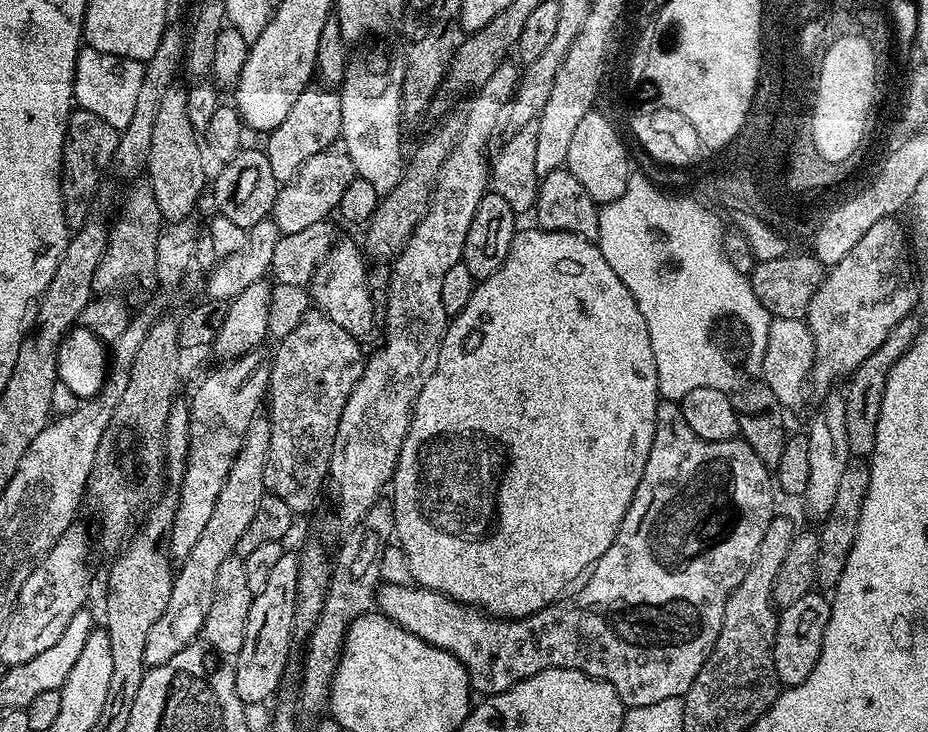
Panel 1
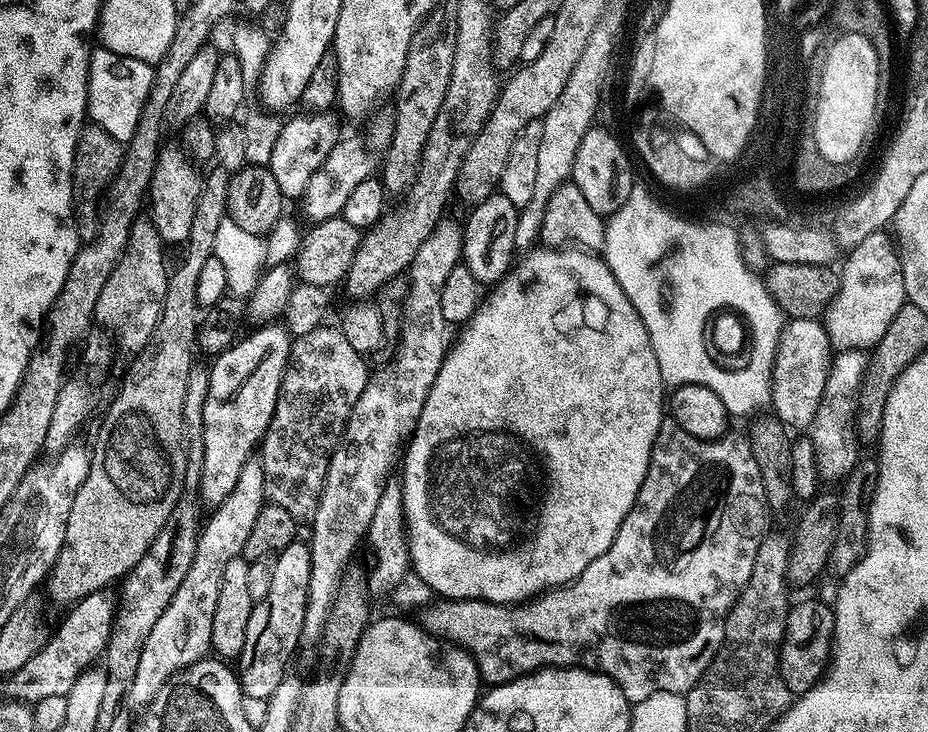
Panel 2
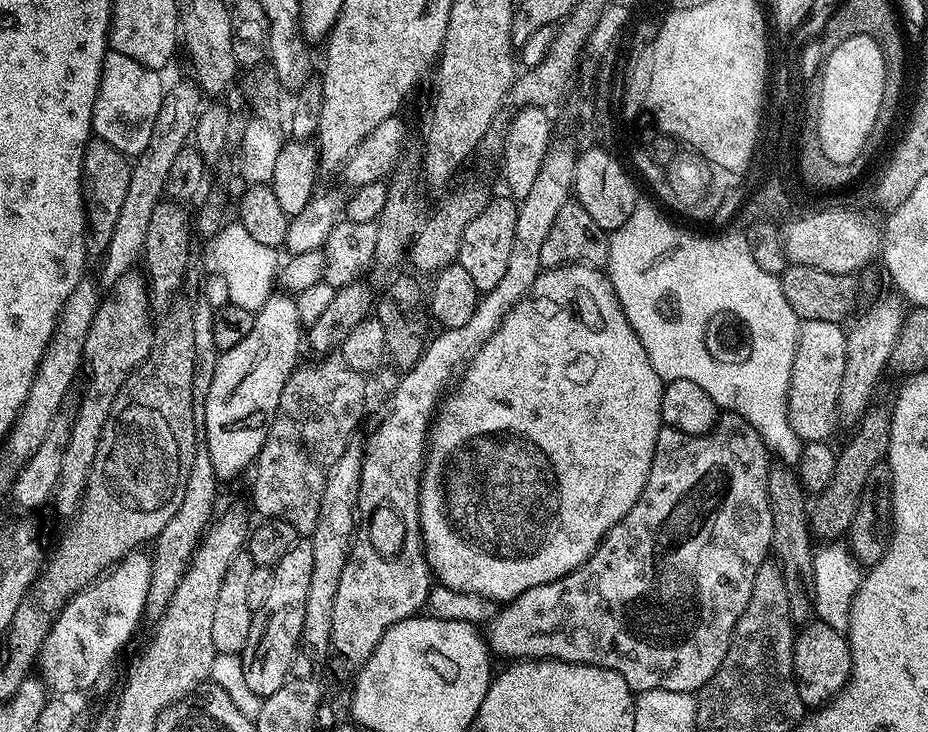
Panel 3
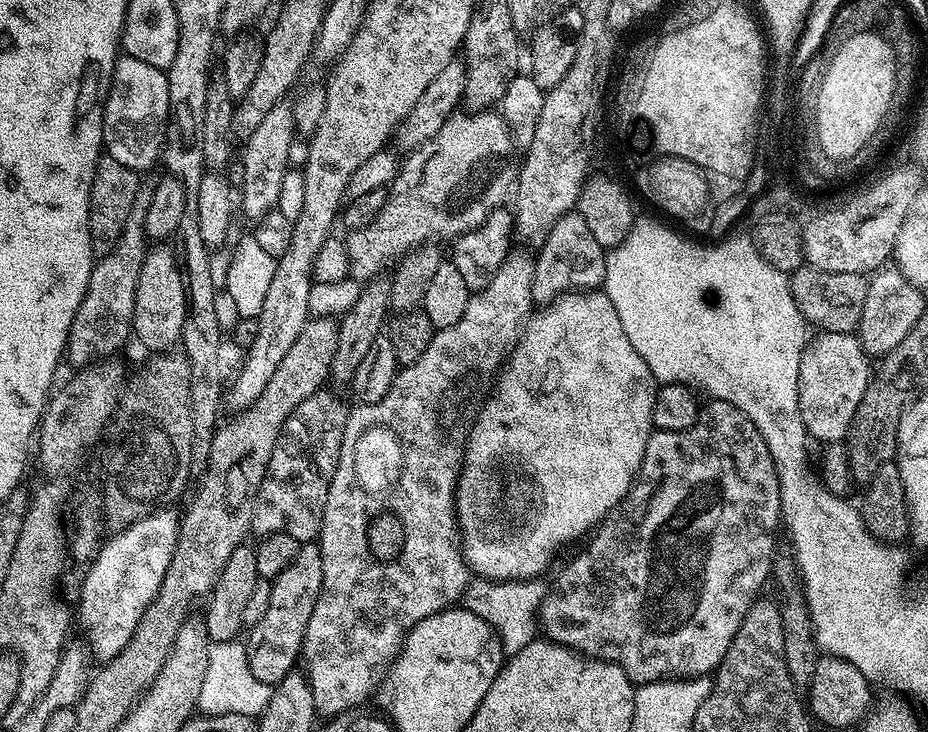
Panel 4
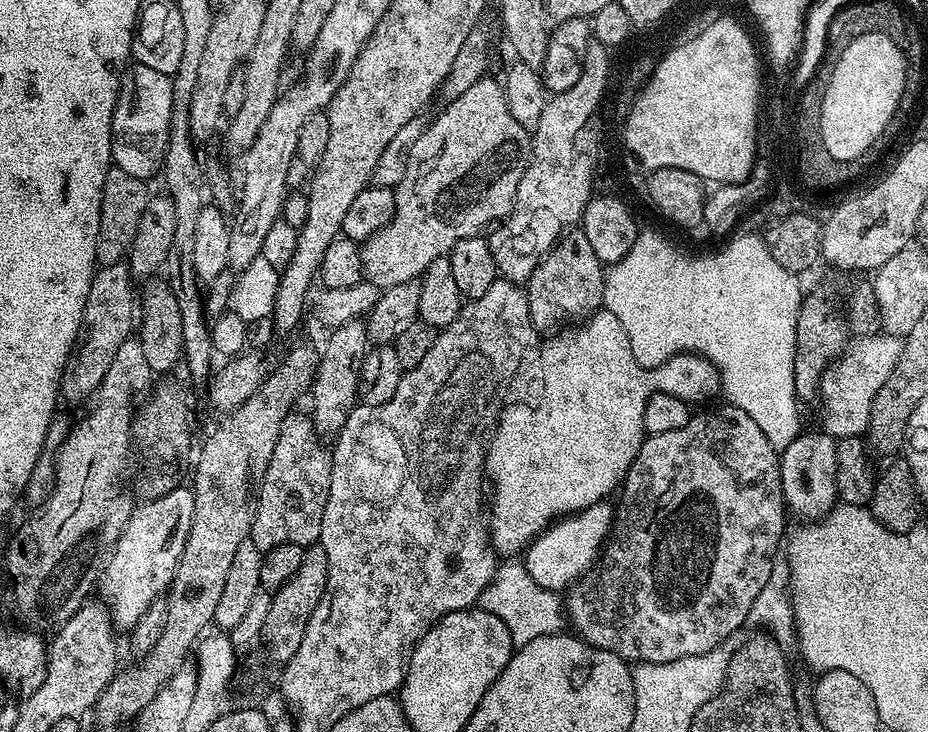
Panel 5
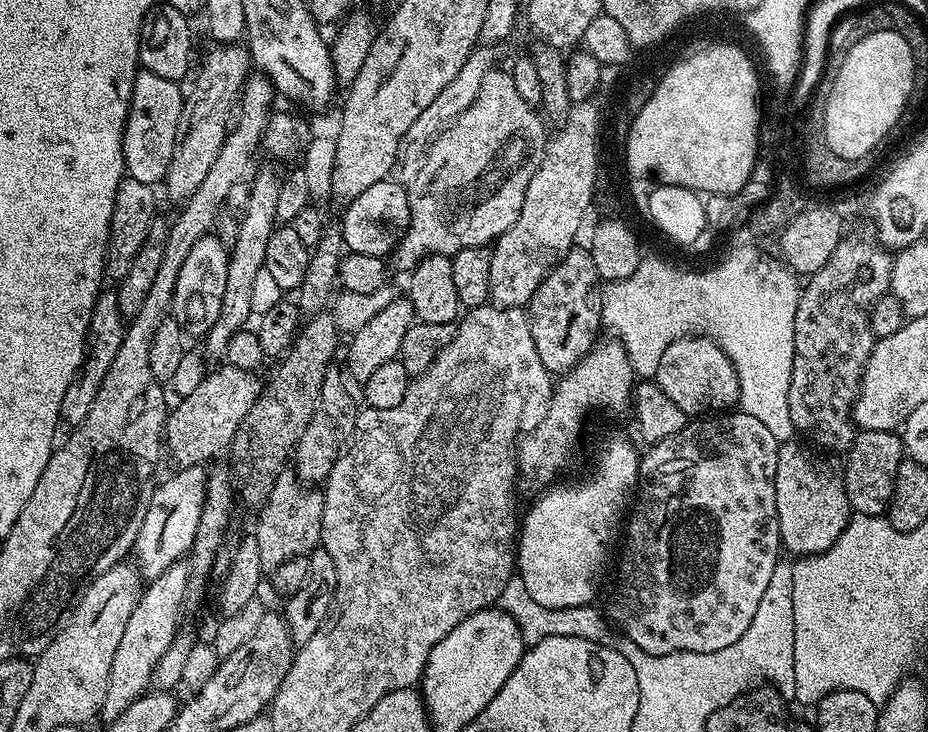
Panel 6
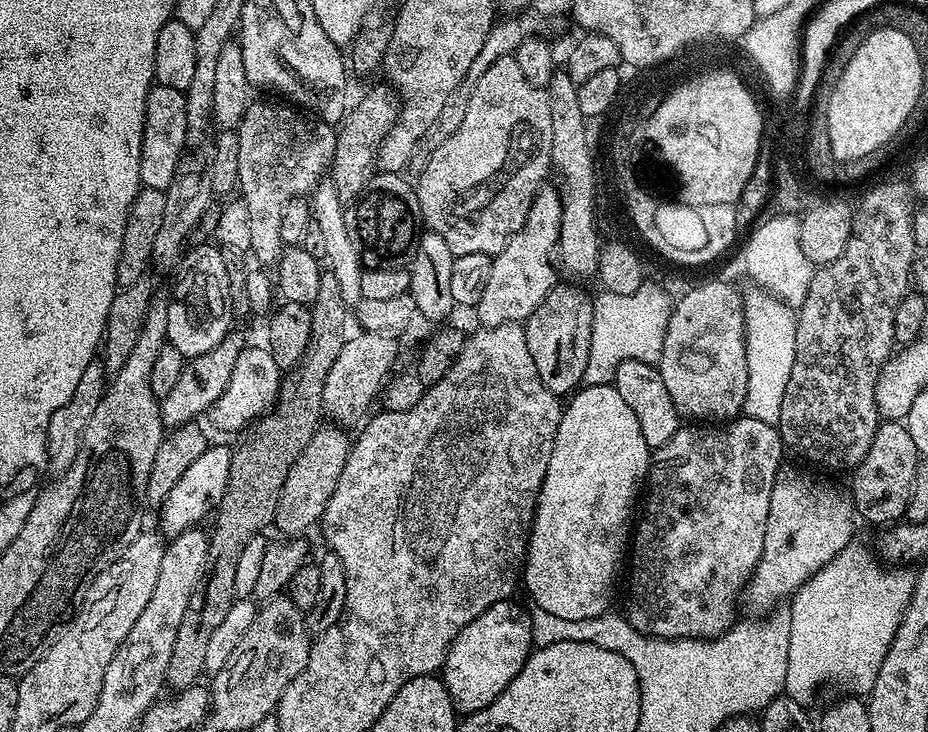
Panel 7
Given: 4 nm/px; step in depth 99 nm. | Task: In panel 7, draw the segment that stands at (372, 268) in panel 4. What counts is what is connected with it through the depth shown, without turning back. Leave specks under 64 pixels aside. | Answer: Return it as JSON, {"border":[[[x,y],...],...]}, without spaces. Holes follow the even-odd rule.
{"border":[[[515,55],[498,58],[473,86],[462,126],[439,142],[441,144],[431,149],[428,161],[419,169],[420,181],[414,184],[423,227],[440,234],[453,256],[497,256],[514,233],[522,230],[522,222],[526,222],[534,198],[545,187],[548,172],[550,176],[552,131],[547,91],[526,82],[526,74],[522,74]]]}

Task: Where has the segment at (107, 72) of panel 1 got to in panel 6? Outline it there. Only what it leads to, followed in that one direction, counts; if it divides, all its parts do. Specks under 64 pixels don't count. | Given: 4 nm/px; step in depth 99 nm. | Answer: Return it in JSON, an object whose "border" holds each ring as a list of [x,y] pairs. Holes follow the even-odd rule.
{"border":[[[137,71],[122,142],[124,171],[131,179],[156,186],[168,173],[184,118],[186,96],[180,93],[180,87],[177,81],[158,78],[153,72]]]}

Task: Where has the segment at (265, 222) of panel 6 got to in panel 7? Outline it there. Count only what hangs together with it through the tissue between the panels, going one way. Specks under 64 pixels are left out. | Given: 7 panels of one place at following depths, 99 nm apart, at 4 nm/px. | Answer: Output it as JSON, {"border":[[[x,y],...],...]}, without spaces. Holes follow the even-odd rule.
{"border":[[[229,330],[226,338],[201,356],[191,357],[185,363],[182,375],[178,378],[178,383],[174,385],[174,390],[166,394],[160,400],[160,417],[164,423],[165,429],[171,430],[180,428],[183,424],[191,424],[197,418],[202,417],[209,411],[213,402],[215,402],[223,391],[226,390],[230,382],[231,374],[234,371],[234,362],[238,359],[238,354],[246,345],[246,339],[240,332]]]}

